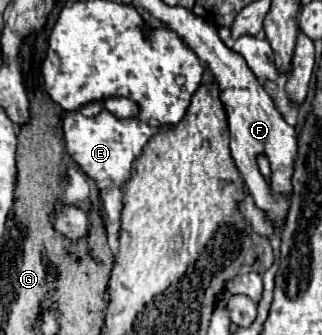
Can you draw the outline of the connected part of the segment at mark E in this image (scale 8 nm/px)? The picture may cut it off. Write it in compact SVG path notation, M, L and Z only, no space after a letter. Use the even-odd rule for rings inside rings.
M101 110L95 118L85 118L81 112L69 112L63 122L63 132L69 156L89 178L95 182L111 180L115 186L123 188L127 178L131 178L133 162L139 158L143 146L157 134L157 128L139 118L119 120L107 110Z

